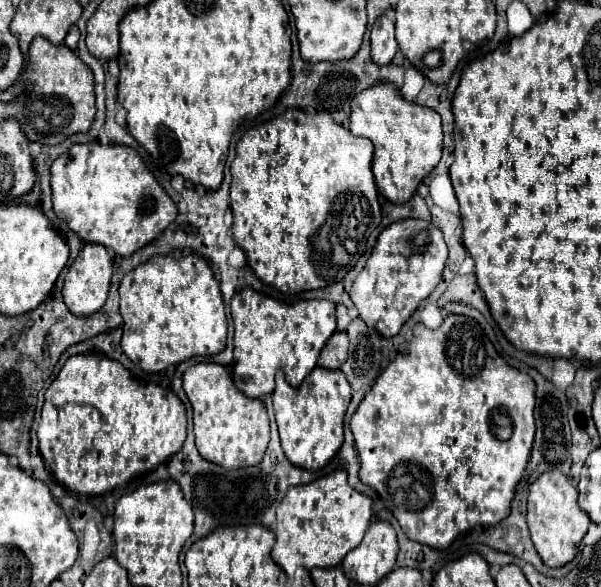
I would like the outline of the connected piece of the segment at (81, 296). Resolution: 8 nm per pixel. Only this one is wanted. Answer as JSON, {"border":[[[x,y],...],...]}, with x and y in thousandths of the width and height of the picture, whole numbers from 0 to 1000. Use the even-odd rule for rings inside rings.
{"border":[[[143,414],[106,472],[103,503],[106,503],[110,523],[130,540],[146,540],[146,537],[166,530],[176,506],[180,506],[183,475],[186,475],[186,438],[183,438],[180,424],[173,424],[170,417]]]}

